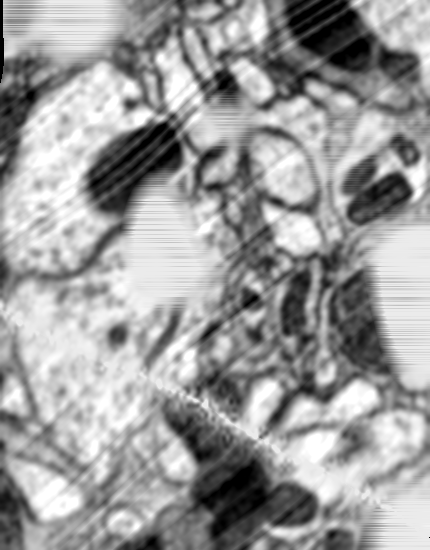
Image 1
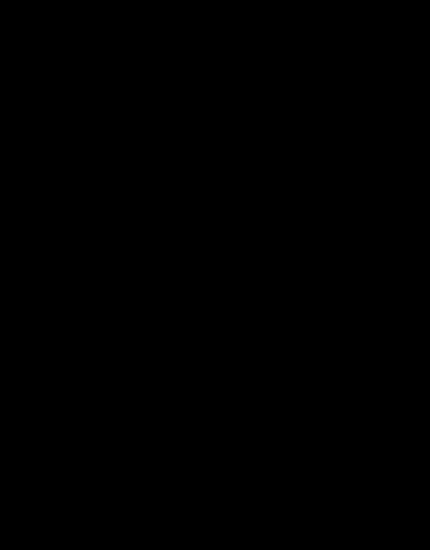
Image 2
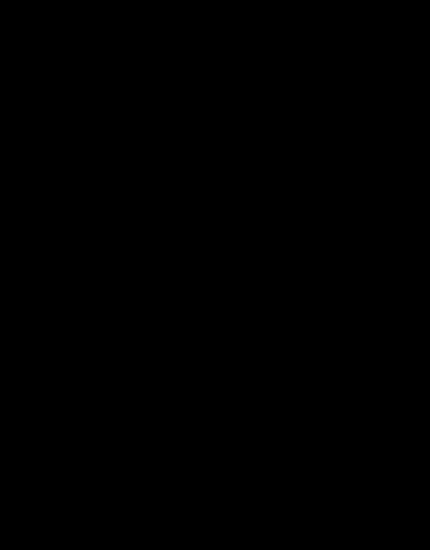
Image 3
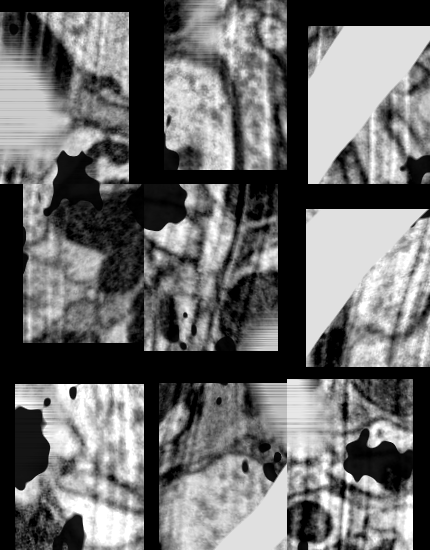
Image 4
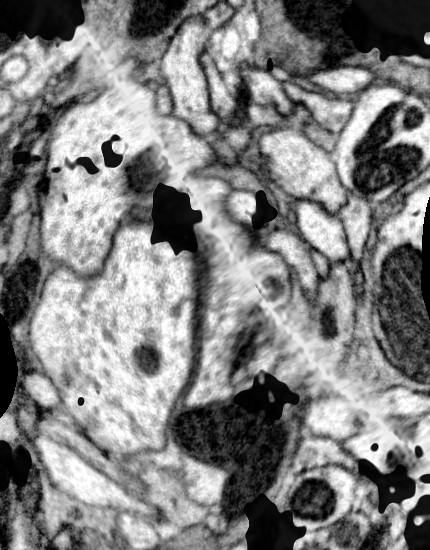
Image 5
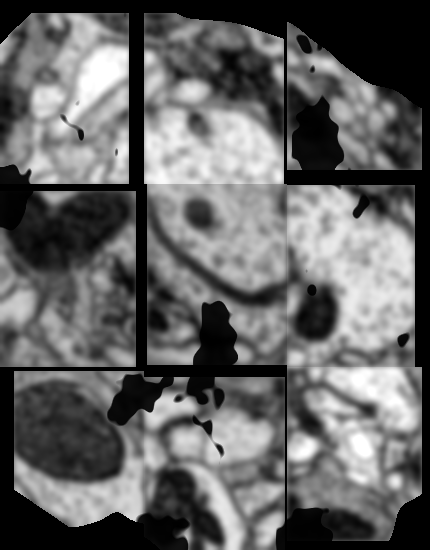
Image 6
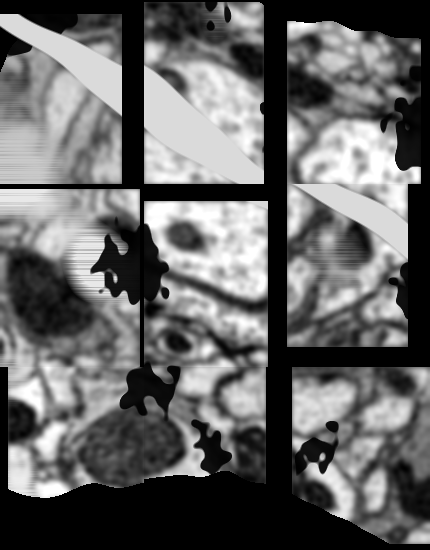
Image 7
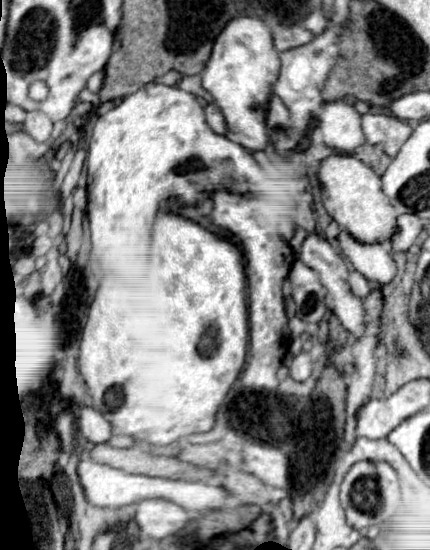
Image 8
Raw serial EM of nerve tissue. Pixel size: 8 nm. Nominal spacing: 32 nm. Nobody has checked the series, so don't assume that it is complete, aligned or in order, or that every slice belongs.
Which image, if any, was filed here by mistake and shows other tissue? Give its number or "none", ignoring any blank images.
none

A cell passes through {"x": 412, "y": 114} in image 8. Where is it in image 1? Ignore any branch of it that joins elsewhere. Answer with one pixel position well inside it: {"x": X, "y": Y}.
{"x": 341, "y": 103}

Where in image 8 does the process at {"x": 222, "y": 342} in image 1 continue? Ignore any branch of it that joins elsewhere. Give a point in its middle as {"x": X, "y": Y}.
{"x": 302, "y": 366}

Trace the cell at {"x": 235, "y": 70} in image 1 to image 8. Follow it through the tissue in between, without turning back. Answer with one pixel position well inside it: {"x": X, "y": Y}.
{"x": 339, "y": 121}

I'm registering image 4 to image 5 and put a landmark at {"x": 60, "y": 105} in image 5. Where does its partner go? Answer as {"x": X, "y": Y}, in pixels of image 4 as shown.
{"x": 165, "y": 474}

